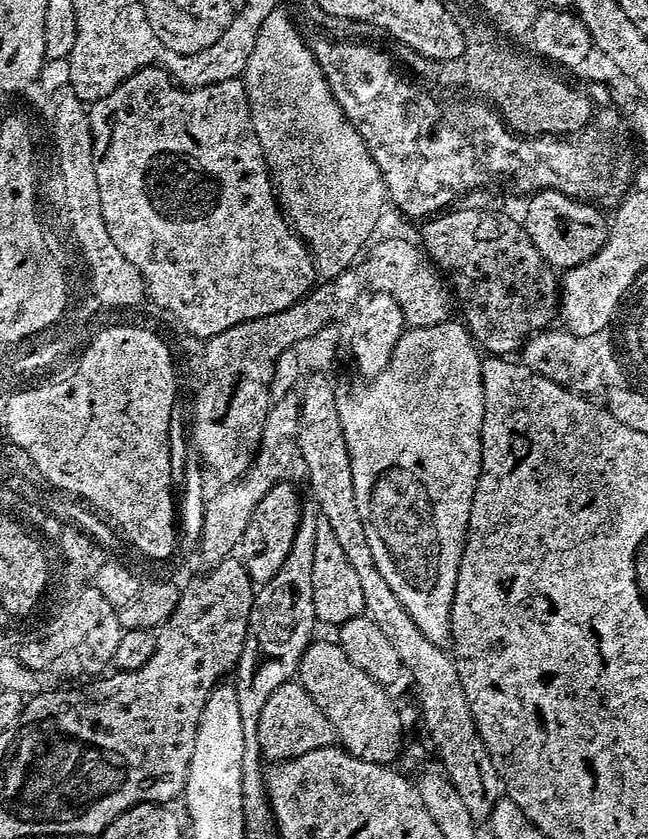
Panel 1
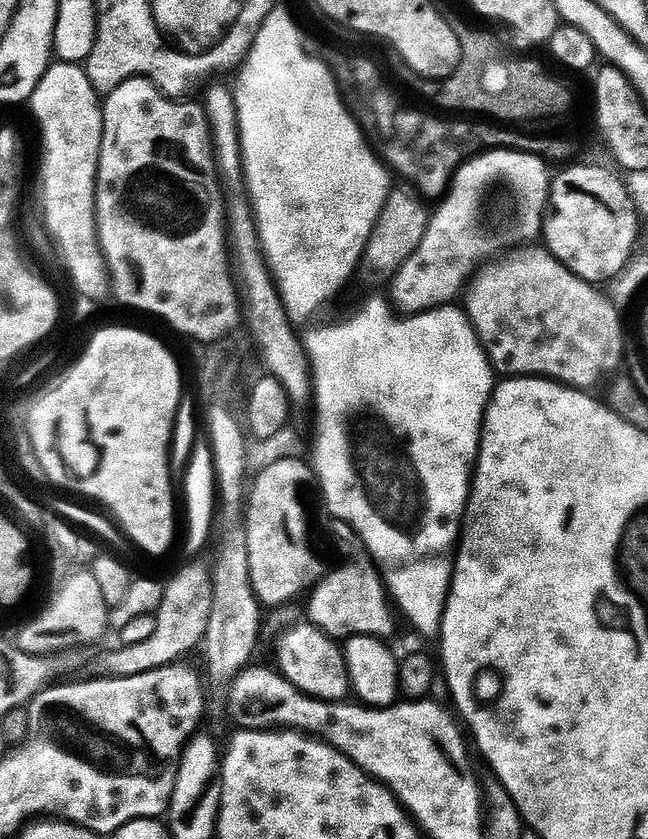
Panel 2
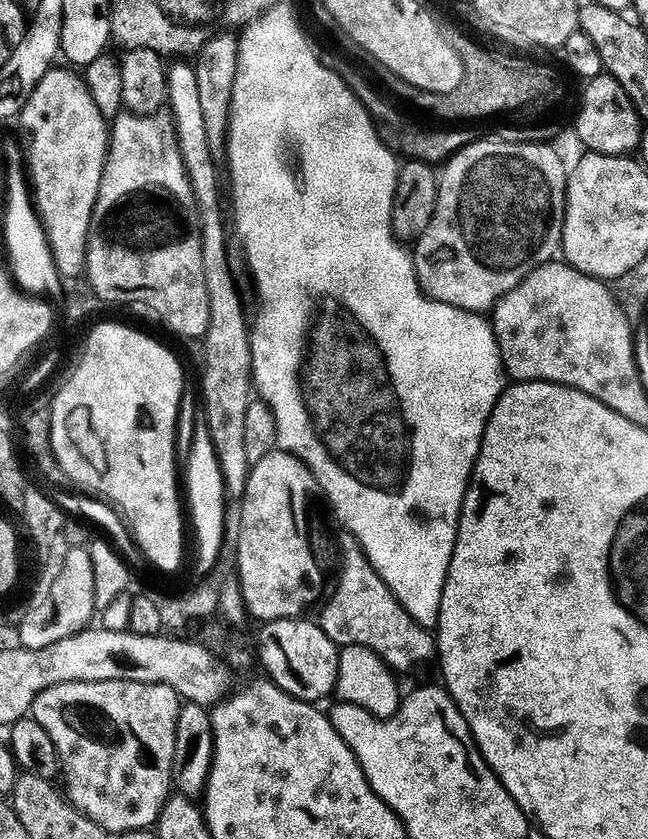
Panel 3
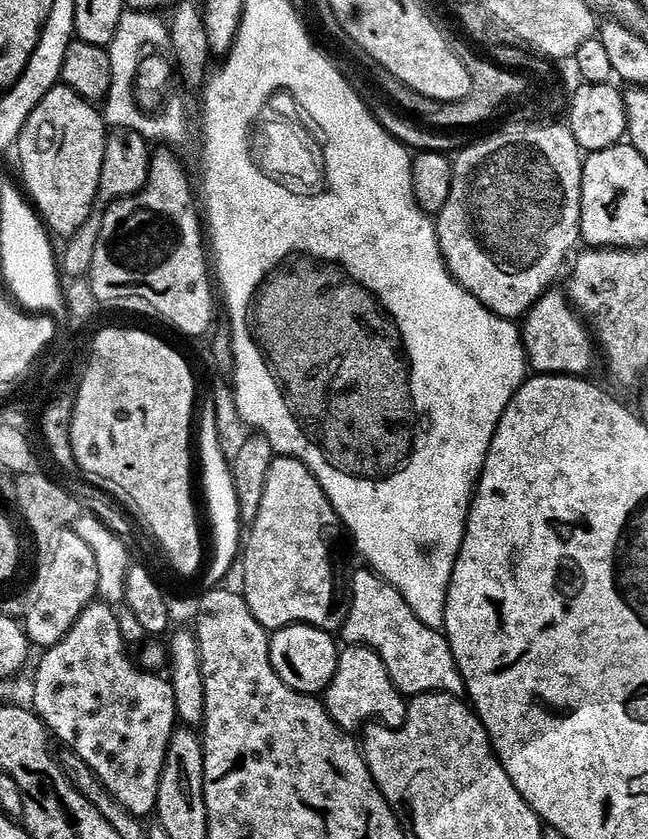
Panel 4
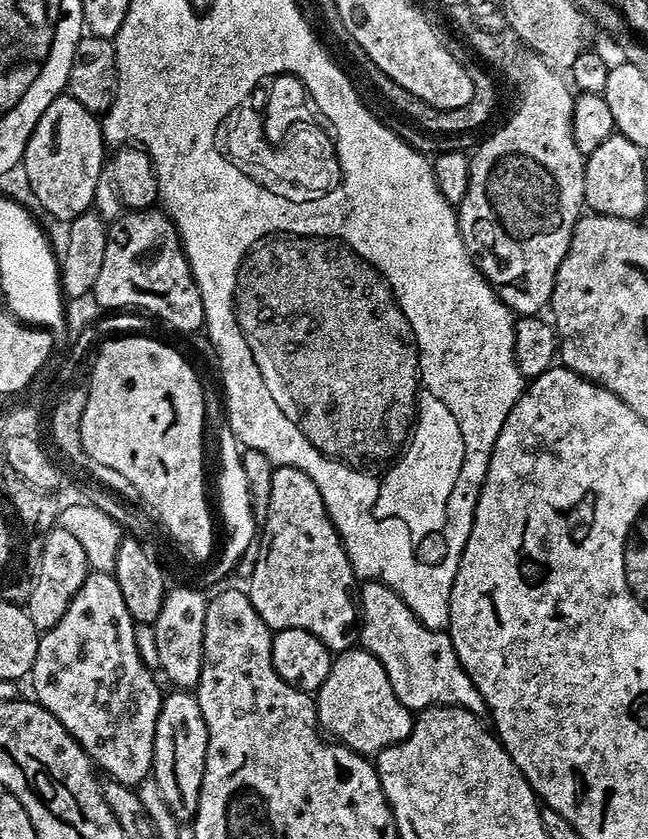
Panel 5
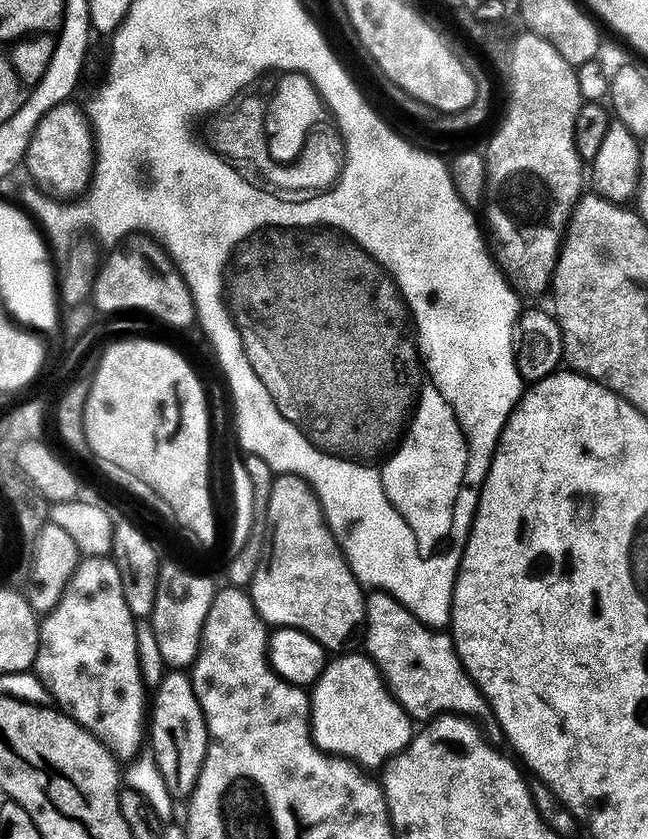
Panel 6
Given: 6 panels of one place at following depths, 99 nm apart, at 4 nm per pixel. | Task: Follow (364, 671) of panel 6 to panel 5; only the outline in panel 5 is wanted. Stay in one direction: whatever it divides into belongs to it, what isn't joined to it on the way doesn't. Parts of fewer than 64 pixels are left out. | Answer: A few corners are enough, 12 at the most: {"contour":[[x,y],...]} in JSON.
{"contour":[[339,653],[315,697],[320,727],[369,758],[414,714],[377,656]]}

